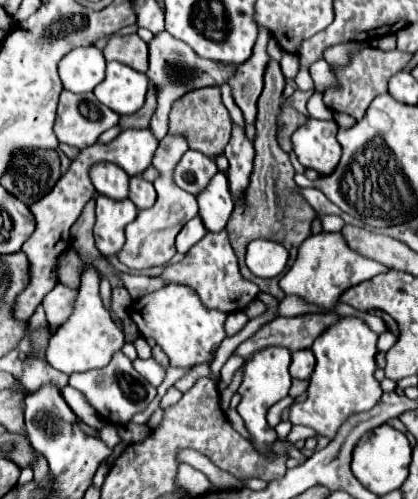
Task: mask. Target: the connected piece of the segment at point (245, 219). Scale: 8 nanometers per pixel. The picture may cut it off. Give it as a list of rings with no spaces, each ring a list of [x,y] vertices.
[[[269,62],[267,70],[265,70],[265,88],[259,96],[257,102],[257,122],[255,122],[255,140],[253,140],[255,154],[253,174],[251,174],[251,186],[245,194],[245,198],[241,202],[235,204],[233,216],[227,224],[227,232],[229,232],[229,240],[231,246],[239,258],[239,268],[243,278],[251,280],[253,284],[259,286],[261,292],[273,294],[275,298],[283,298],[285,294],[279,288],[279,278],[257,278],[249,272],[247,264],[245,264],[245,252],[247,252],[247,244],[251,240],[273,240],[279,242],[281,246],[287,248],[289,252],[289,266],[295,262],[297,258],[297,248],[301,246],[301,242],[305,238],[311,236],[311,222],[315,220],[317,212],[309,206],[309,202],[299,194],[299,186],[295,184],[293,176],[293,166],[289,162],[289,156],[279,148],[277,138],[275,138],[275,130],[277,130],[277,116],[281,110],[281,92],[285,86],[285,78],[281,74],[281,68],[277,62]]]

